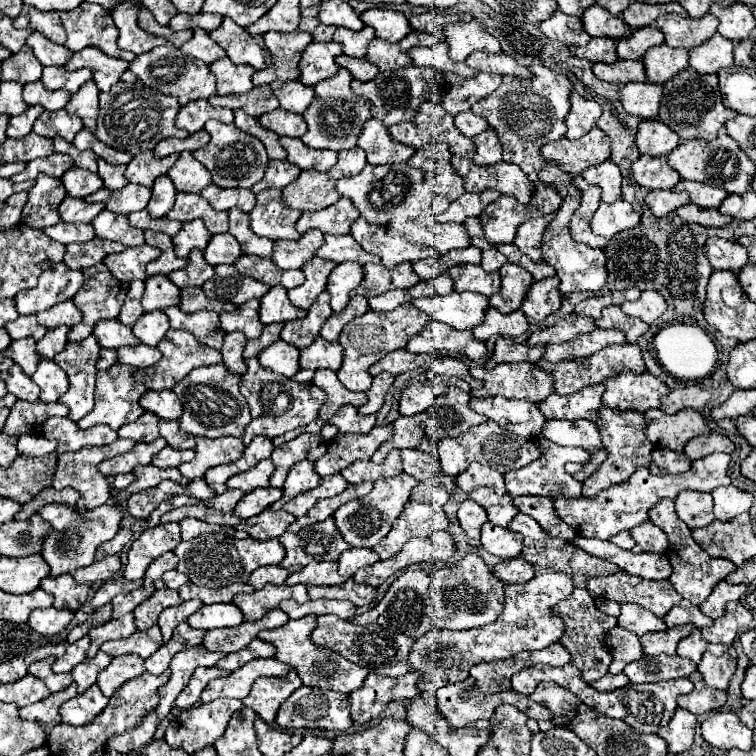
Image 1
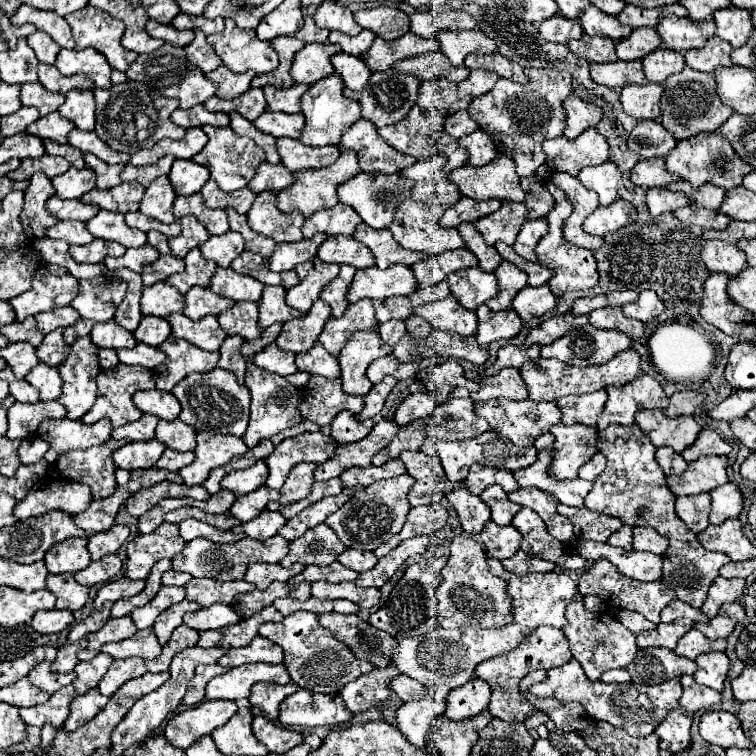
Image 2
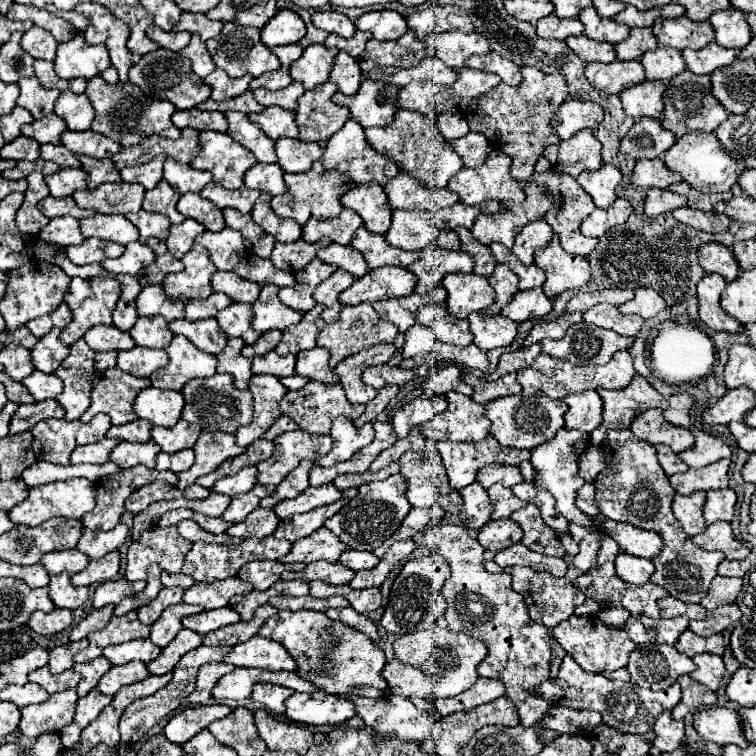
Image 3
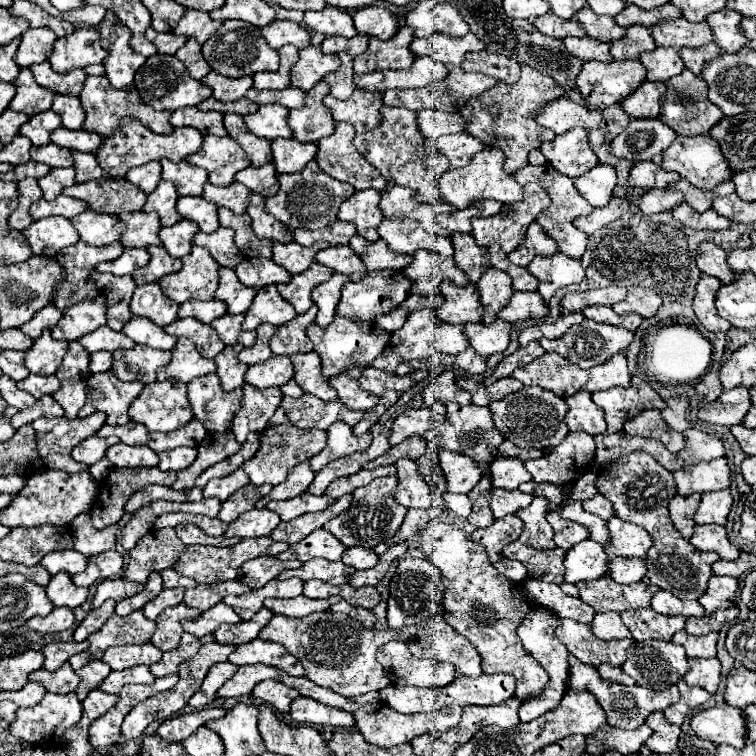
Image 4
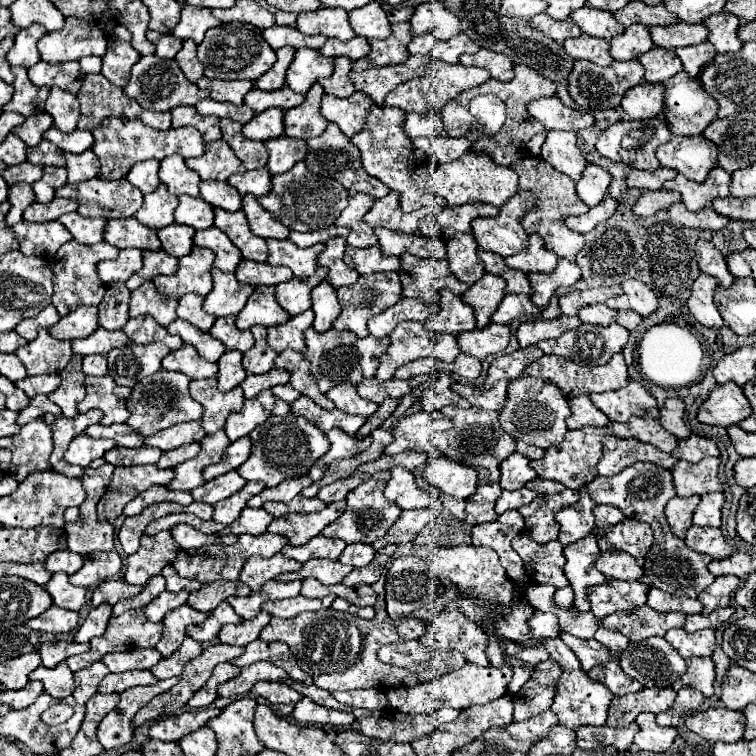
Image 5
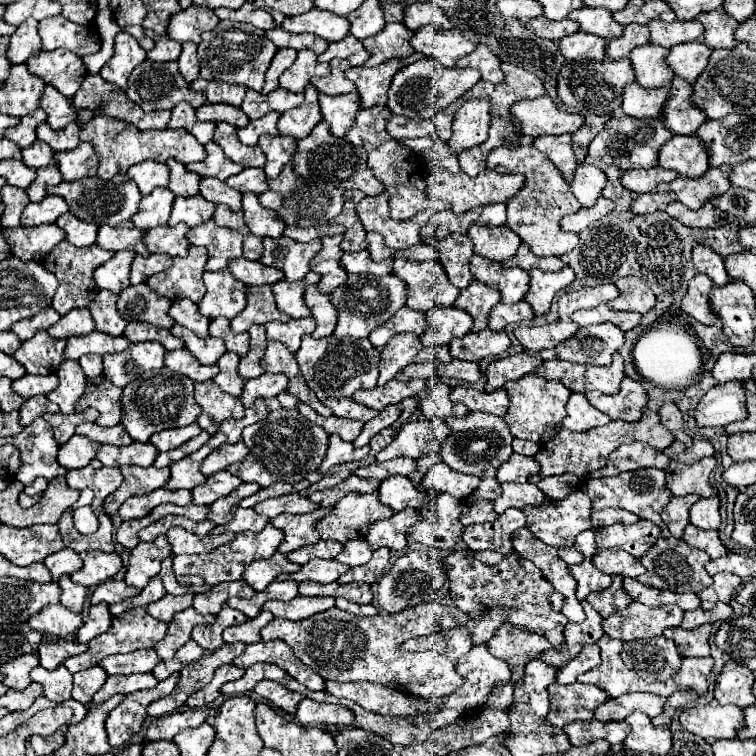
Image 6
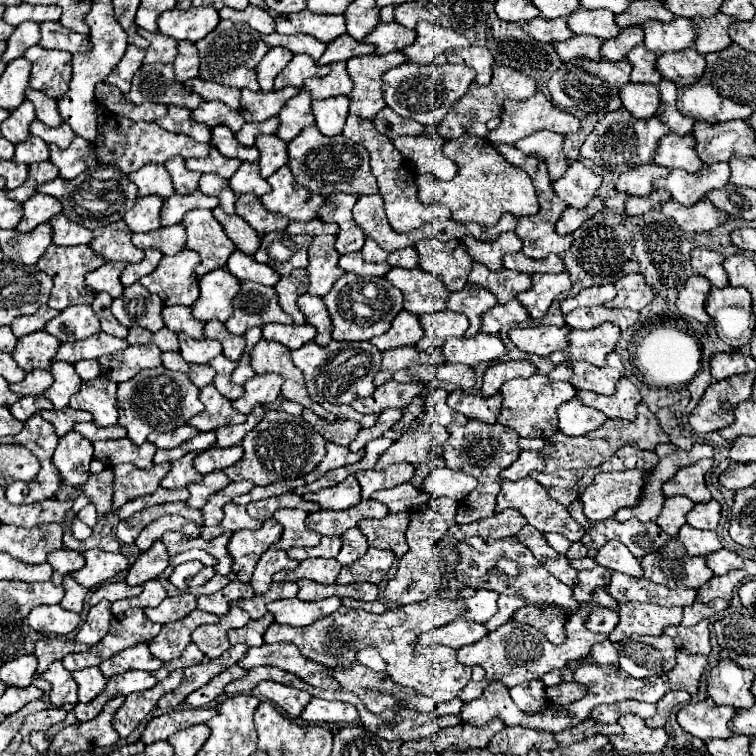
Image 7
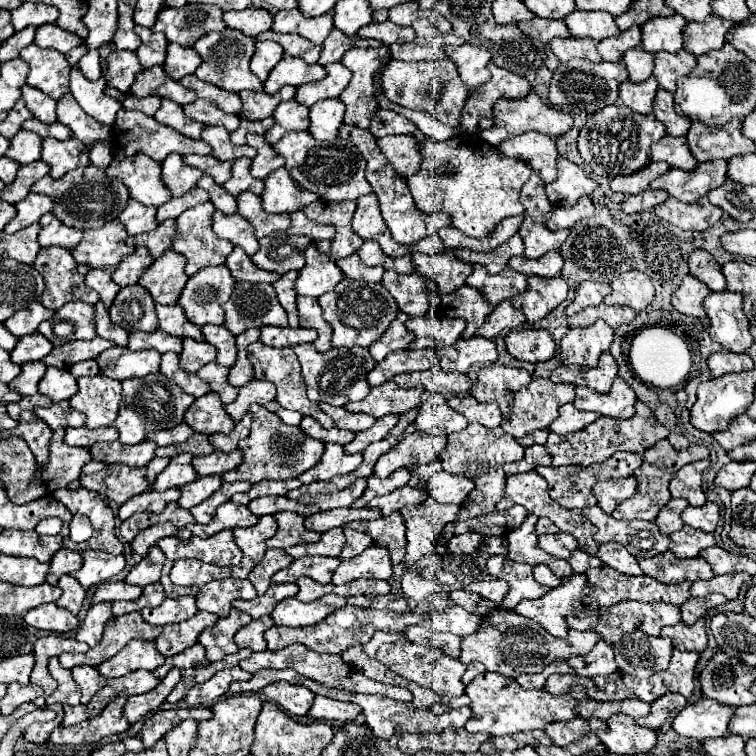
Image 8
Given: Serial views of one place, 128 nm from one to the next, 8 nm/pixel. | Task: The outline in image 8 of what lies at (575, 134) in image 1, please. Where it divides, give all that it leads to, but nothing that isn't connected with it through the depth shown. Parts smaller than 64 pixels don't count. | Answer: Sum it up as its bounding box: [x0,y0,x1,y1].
[480,92,574,146]

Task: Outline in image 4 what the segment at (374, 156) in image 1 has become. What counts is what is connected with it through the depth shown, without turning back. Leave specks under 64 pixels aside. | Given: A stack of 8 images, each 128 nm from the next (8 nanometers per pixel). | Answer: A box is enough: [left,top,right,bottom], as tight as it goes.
[316,122,392,192]

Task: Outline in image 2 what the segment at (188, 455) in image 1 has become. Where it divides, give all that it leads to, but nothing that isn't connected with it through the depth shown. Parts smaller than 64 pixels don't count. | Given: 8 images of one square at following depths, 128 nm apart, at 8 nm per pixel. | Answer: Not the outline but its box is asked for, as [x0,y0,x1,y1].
[156,448,194,472]

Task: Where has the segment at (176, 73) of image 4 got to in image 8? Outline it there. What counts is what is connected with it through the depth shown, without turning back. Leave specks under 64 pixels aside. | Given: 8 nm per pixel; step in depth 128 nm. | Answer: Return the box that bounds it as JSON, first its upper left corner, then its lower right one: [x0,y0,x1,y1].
[130,66,196,106]

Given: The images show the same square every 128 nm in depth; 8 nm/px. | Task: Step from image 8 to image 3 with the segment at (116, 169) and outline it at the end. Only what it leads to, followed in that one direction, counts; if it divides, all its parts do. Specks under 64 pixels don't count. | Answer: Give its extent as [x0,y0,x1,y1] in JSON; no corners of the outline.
[120,156,164,190]

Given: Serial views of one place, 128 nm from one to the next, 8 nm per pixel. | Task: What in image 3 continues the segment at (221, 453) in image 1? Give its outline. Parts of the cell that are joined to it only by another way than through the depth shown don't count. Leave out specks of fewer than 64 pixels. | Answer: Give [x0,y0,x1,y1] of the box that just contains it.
[178,432,244,490]

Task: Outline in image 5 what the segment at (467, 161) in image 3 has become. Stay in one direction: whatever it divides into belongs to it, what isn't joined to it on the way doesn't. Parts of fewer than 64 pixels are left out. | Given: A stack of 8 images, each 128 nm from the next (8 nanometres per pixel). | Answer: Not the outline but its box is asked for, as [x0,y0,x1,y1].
[412,134,472,164]

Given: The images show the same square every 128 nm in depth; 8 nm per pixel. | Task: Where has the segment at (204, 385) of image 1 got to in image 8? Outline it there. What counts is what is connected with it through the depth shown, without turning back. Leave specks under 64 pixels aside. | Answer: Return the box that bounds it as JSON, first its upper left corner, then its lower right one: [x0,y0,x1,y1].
[184,392,234,434]

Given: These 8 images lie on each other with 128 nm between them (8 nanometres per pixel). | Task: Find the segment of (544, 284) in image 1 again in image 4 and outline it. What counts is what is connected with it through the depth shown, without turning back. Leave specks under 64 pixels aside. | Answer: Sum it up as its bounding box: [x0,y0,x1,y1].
[498,292,550,322]

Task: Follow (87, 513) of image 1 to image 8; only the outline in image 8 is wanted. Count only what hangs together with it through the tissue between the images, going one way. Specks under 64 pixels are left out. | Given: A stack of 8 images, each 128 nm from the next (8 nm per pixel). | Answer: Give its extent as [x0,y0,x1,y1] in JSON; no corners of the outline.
[46,548,82,586]

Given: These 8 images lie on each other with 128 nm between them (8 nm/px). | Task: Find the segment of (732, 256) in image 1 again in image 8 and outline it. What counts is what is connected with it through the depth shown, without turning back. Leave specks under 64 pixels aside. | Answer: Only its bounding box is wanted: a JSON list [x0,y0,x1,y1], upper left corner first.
[688,250,726,292]

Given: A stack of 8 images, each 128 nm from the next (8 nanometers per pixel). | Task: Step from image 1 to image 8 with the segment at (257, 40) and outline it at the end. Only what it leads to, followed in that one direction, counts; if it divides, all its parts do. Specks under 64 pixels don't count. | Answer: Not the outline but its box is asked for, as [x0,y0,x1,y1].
[192,28,264,92]

